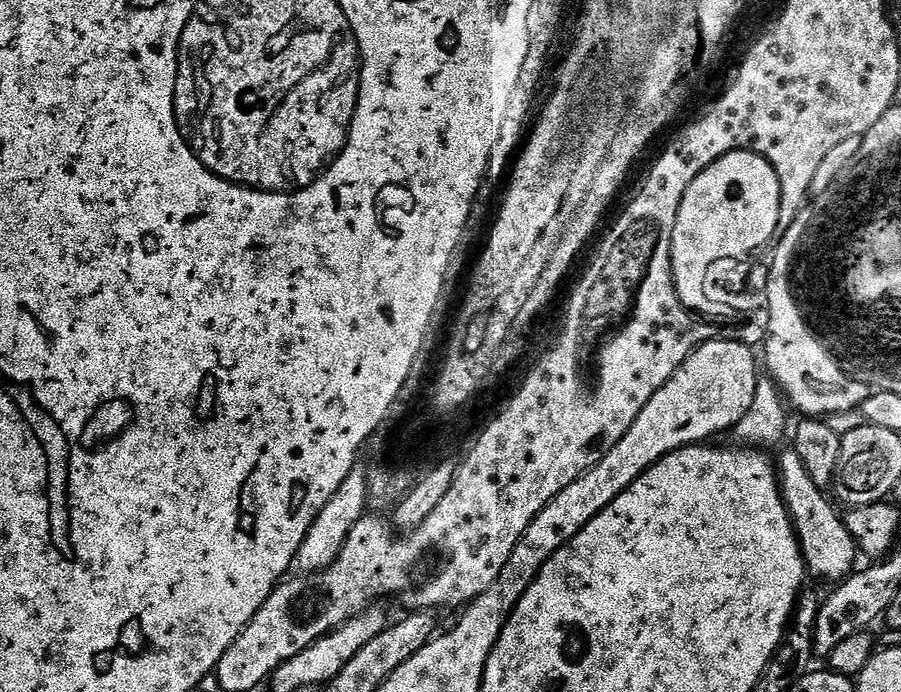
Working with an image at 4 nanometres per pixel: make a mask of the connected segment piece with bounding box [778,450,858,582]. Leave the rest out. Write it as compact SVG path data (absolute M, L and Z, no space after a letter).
M788 450L778 456L778 479L784 494L784 504L792 515L792 524L796 527L796 536L800 539L800 549L804 551L804 566L820 580L843 582L853 575L857 567L858 545L850 534L841 509L836 509L827 500L825 489L819 488L810 478L802 458L794 450Z

